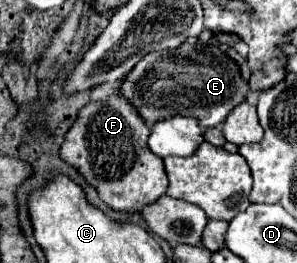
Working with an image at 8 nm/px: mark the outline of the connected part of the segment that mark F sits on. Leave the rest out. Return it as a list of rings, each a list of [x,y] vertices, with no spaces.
[[[114,95],[104,103],[88,103],[80,109],[76,123],[66,133],[60,147],[60,157],[74,167],[100,195],[100,199],[114,211],[140,213],[146,205],[156,203],[166,189],[168,177],[164,161],[148,149],[150,127],[146,127],[126,99]]]

